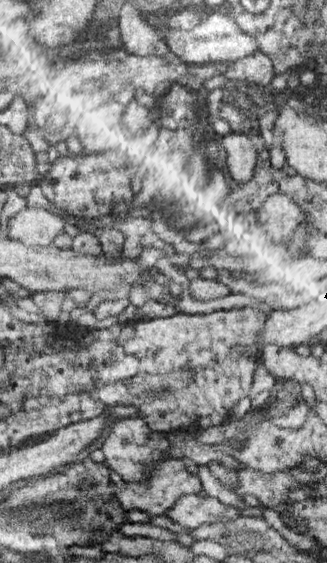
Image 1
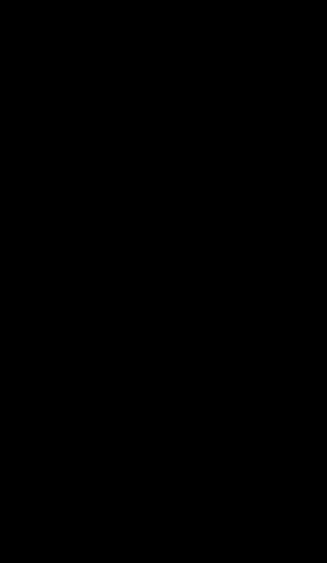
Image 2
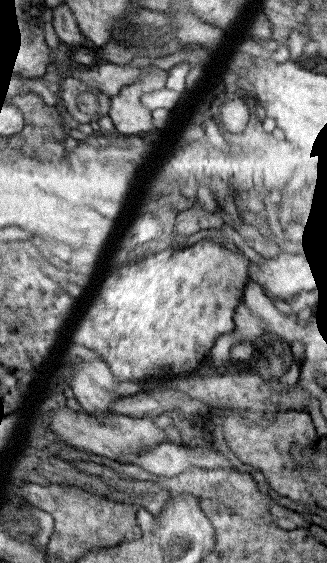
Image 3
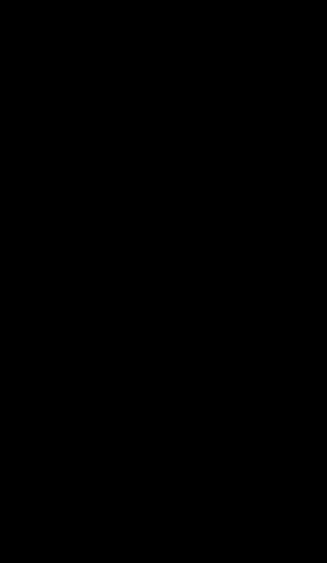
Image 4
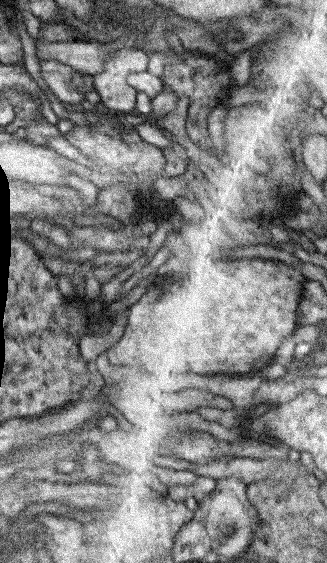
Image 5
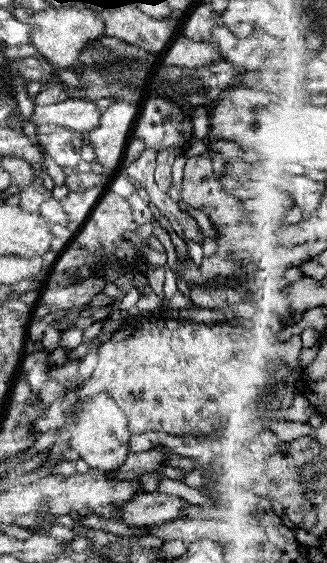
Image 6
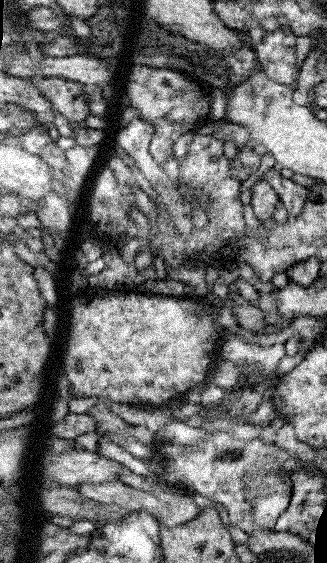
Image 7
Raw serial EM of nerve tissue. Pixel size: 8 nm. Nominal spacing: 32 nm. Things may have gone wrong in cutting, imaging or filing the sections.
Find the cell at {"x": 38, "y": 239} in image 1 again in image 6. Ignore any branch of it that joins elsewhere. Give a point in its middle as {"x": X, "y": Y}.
{"x": 7, "y": 229}

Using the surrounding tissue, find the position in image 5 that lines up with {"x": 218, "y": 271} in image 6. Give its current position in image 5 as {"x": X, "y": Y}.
{"x": 263, "y": 208}

